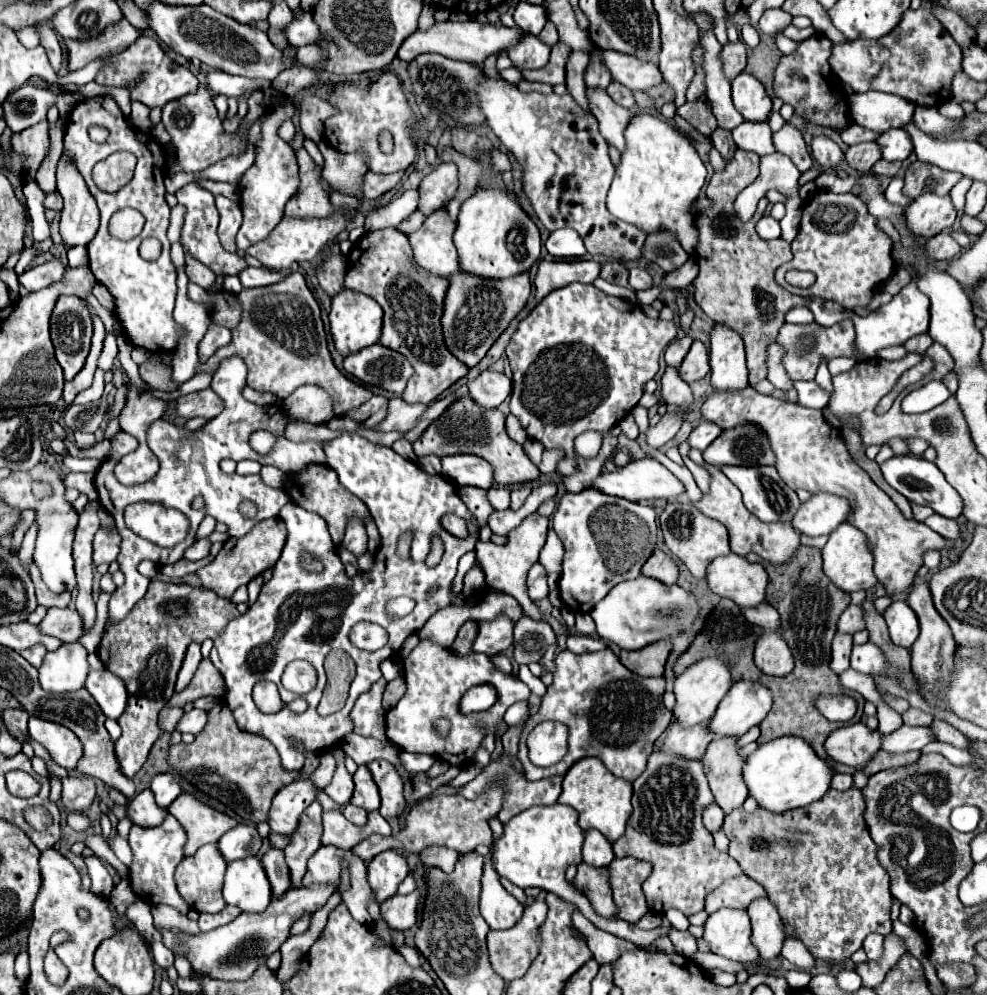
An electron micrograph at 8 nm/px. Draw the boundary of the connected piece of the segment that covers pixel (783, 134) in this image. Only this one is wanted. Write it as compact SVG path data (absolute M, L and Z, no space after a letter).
M784 123L784 127L780 131L772 133L772 143L774 143L774 149L778 153L788 155L800 171L812 167L812 157L802 139L802 133L792 123Z

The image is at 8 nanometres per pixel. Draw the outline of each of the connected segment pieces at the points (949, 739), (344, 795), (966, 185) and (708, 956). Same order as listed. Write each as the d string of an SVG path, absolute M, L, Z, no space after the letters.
M934 717L934 721L932 721L930 729L932 729L932 733L936 735L936 739L938 739L938 741L950 743L950 745L960 747L960 749L966 749L966 745L968 745L968 739L966 739L958 729L954 729L952 725L948 725L946 721L940 721L940 719L936 719L936 717Z
M341 748L333 753L336 760L336 770L332 781L324 787L324 793L330 795L336 803L340 805L346 805L352 797L352 791L354 791L354 781L352 781L352 775L346 771L344 767L344 759L346 759L346 753Z
M962 179L960 183L956 183L954 187L952 187L952 191L950 191L950 197L952 197L952 203L954 203L954 207L956 207L956 211L958 213L962 213L962 209L964 209L964 201L966 201L966 191L970 189L970 179Z
M694 953L692 955L692 961L696 965L700 965L702 969L722 969L722 971L730 971L730 973L738 973L740 969L746 969L744 963L732 963L732 961L726 961L714 953Z

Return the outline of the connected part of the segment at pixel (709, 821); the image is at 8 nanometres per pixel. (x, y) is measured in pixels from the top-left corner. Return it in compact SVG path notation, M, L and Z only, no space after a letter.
M712 803L704 809L702 817L704 817L704 825L708 831L718 831L722 827L722 821L724 821L724 811Z

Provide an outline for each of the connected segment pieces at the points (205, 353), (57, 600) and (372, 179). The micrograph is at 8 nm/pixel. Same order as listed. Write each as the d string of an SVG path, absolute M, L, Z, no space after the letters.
M212 321L208 333L202 339L202 345L198 347L198 359L200 361L210 359L228 341L230 341L230 331L226 327L222 327L222 325L218 325L218 323Z
M30 565L30 577L32 577L32 583L36 587L36 597L38 597L38 605L42 607L68 607L70 603L70 593L52 593L48 591L48 587L44 585L44 581L40 579L40 571L36 565Z
M366 173L364 175L364 187L358 199L362 201L370 201L376 199L380 195L384 195L386 191L394 189L396 183L400 181L402 173L388 173L388 175L380 175L380 173Z

